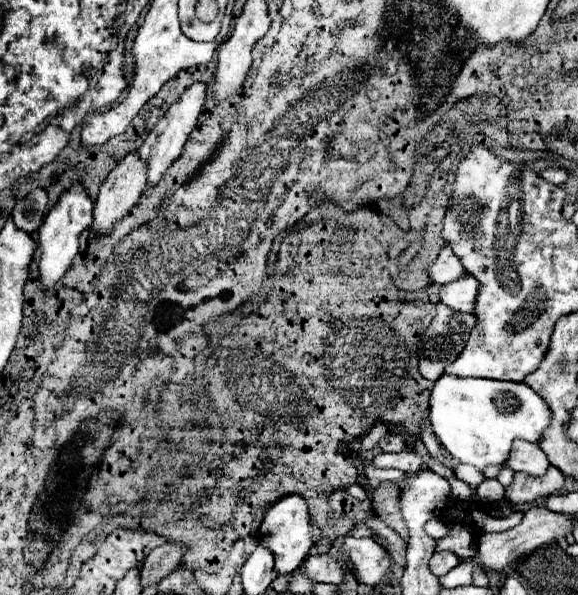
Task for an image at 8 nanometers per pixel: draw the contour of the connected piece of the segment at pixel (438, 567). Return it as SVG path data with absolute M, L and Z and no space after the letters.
M439 551L439 553L435 553L435 555L431 557L431 561L429 561L429 569L431 569L431 573L437 575L437 577L443 577L443 575L449 573L449 569L455 567L455 565L459 565L459 557L457 557L453 551Z

